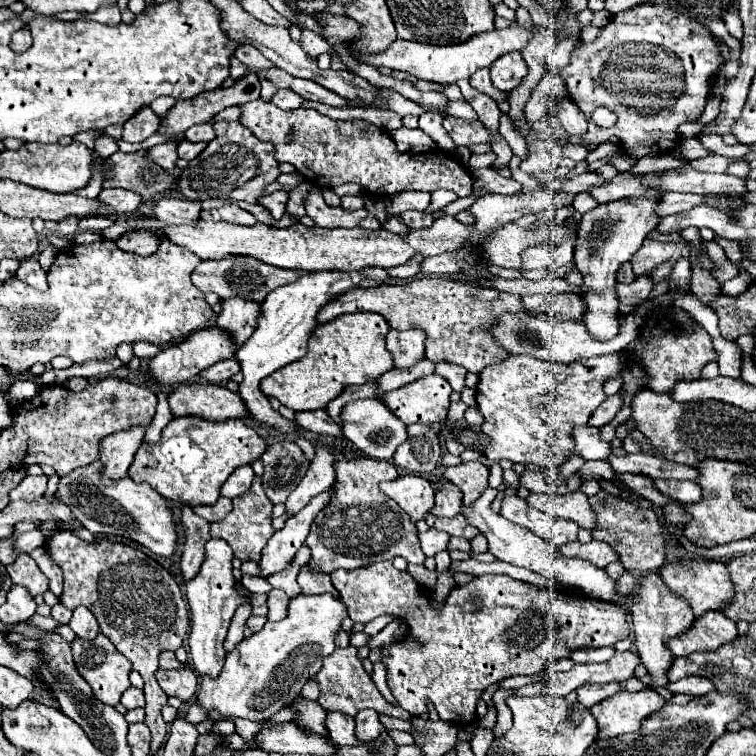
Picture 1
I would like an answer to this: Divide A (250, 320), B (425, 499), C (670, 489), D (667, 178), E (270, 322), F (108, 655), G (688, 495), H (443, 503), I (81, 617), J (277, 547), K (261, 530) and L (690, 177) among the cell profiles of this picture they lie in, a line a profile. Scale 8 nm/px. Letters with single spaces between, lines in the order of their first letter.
A
B
C G
D L
E
F
H
I
J
K

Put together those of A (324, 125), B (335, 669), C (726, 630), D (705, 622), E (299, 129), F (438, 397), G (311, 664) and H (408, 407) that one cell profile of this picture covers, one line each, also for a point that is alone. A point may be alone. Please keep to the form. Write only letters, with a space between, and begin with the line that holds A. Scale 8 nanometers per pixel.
A E
B
C D
F H
G

